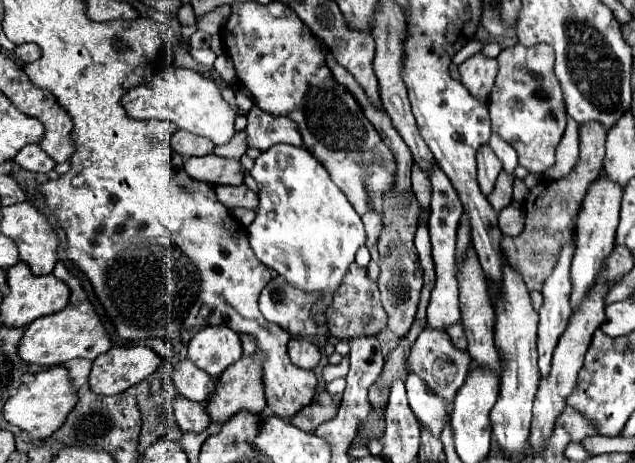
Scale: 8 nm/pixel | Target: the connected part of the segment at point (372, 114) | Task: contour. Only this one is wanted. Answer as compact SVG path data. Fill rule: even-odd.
M329 53L327 55L327 67L331 69L333 77L345 85L351 95L363 105L363 113L365 117L373 123L373 127L379 131L383 143L387 143L387 147L391 147L391 153L395 155L395 163L397 163L397 173L395 173L395 187L391 191L387 191L387 195L383 195L383 231L379 235L379 241L377 241L377 249L379 249L379 269L381 269L381 275L379 275L379 291L381 291L381 303L383 303L383 309L385 313L389 315L389 329L397 335L397 337L403 337L407 335L407 331L411 329L413 325L413 319L415 319L415 313L417 313L417 305L419 305L419 295L421 295L421 287L423 287L423 269L421 269L421 263L419 263L419 255L417 255L417 249L413 245L413 237L415 237L415 229L417 229L417 217L419 217L419 201L415 197L411 197L409 201L401 201L403 195L407 193L413 193L411 191L411 151L409 147L403 143L401 135L395 131L395 127L391 125L391 119L387 113L375 109L363 89L357 85L357 81L353 79L353 75L341 67L335 57Z

